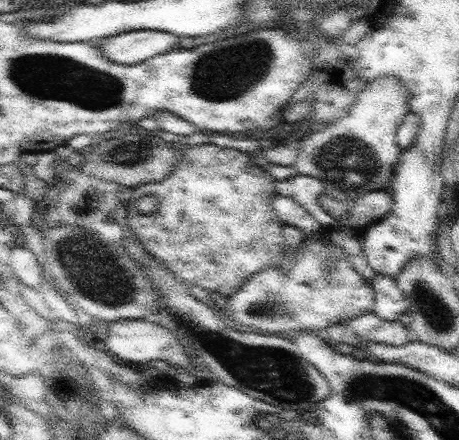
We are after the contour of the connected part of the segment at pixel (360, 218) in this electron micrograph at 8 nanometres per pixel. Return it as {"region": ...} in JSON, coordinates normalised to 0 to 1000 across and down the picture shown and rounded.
{"region":[[[839,432],[804,434],[769,457],[756,484],[754,509],[763,518],[797,518],[832,491],[845,489],[858,466],[856,443]]]}

